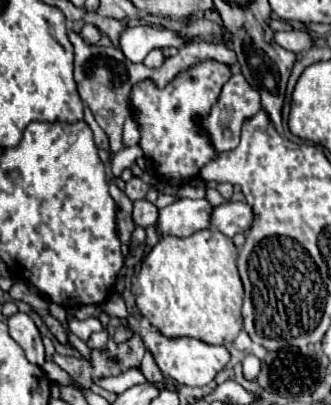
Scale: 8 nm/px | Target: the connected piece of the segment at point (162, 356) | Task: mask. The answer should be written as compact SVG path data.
M114 293L111 300L109 296L107 301L102 304L102 310L104 310L110 318L118 317L127 319L130 329L141 337L145 347L153 353L153 357L155 357L155 361L157 361L163 377L173 379L173 381L177 381L177 383L183 383L183 385L189 385L189 387L209 385L209 383L215 379L215 375L217 375L217 373L229 363L229 359L231 359L227 347L223 347L223 345L207 345L207 343L203 343L203 341L189 339L189 337L167 339L167 337L163 337L161 333L157 333L157 331L148 331L142 328L139 321L128 313L125 301L120 293Z

